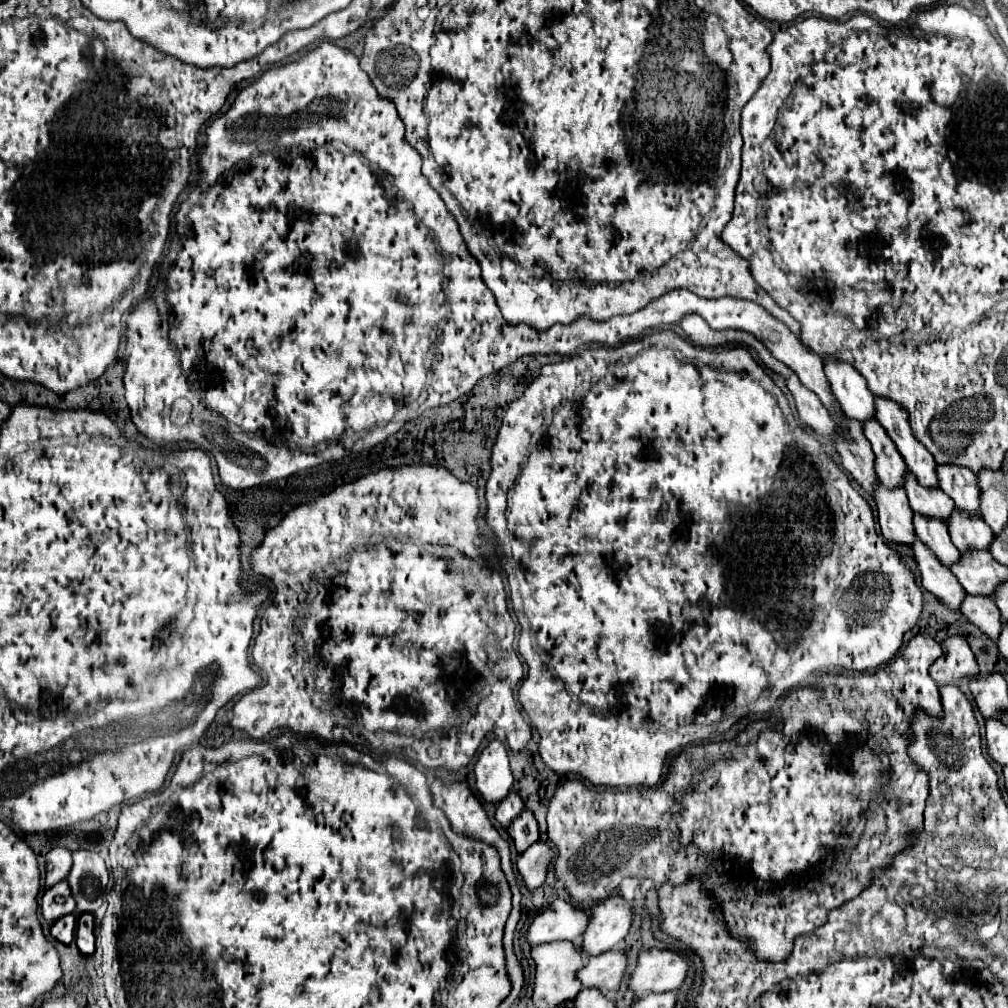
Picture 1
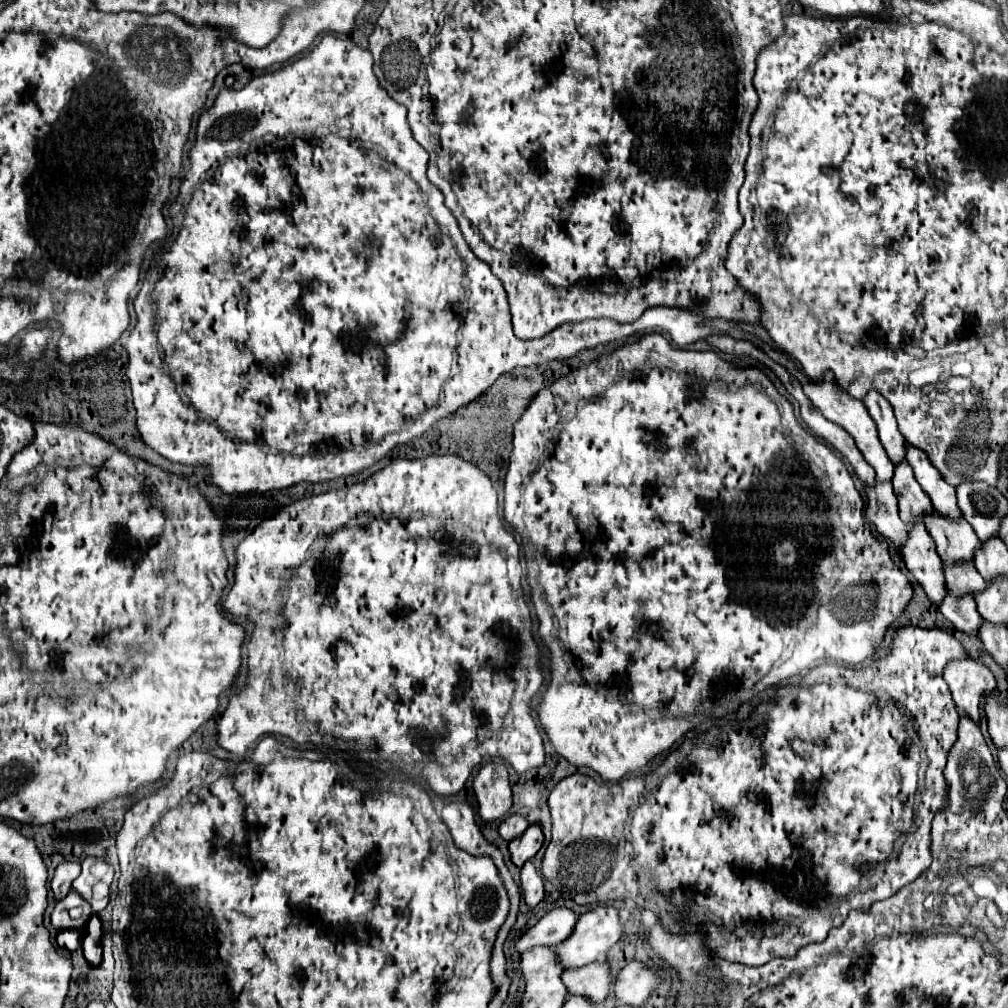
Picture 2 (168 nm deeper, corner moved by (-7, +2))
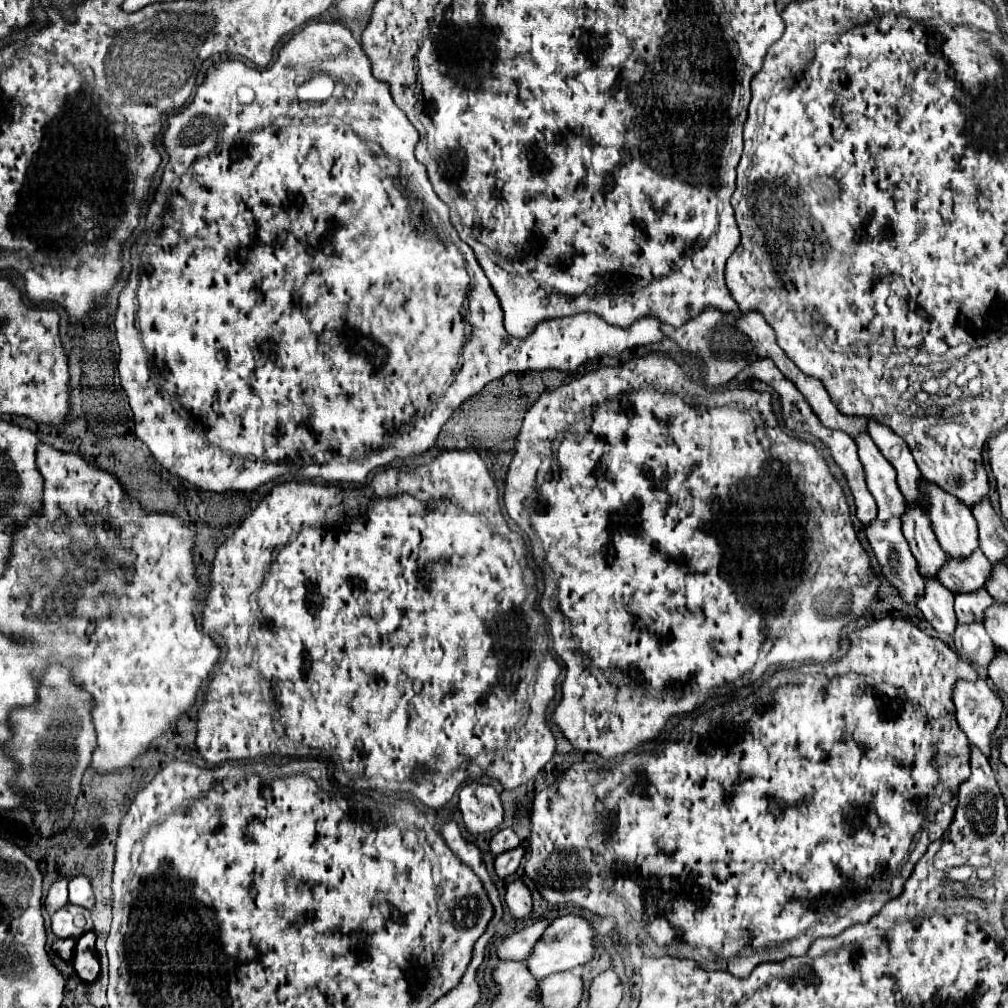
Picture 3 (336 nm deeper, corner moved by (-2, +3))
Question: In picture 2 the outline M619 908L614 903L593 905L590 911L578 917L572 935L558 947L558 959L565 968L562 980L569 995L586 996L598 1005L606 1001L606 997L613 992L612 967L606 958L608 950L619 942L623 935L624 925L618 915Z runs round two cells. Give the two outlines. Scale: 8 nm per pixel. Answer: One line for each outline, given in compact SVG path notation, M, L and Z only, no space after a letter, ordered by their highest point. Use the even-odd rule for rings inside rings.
M614 903L597 904L593 905L590 911L578 917L578 923L576 923L572 935L557 950L558 959L565 970L583 967L583 965L603 961L607 958L608 950L619 942L623 935L624 925L618 915L619 908Z
M608 960L595 961L583 967L568 968L562 974L569 995L582 995L596 1005L613 992L612 967Z

